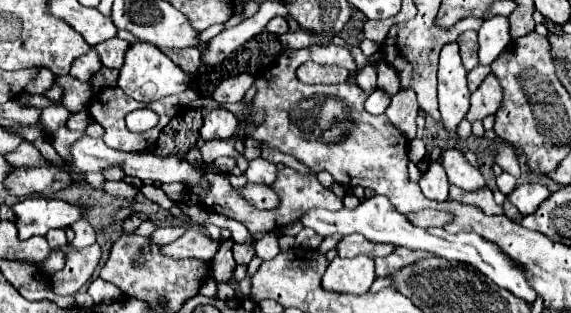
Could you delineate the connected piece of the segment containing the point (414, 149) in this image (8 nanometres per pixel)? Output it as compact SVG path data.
M416 138L416 140L408 142L408 158L412 162L420 162L424 158L424 154L426 154L426 150L424 150L424 142L422 140Z

